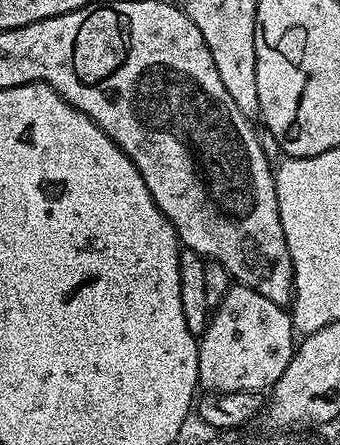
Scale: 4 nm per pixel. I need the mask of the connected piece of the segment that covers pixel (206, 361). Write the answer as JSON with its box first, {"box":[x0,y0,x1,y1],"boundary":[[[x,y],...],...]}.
{"box":[199,284,294,394],"boundary":[[[233,284],[226,296],[222,296],[222,304],[211,311],[208,326],[199,339],[199,385],[214,394],[267,391],[276,383],[278,376],[286,372],[286,364],[290,364],[294,349],[292,334],[294,335],[292,316],[285,307],[274,304],[274,300],[266,300],[266,296],[262,296],[262,292],[254,292],[254,288]]]}

